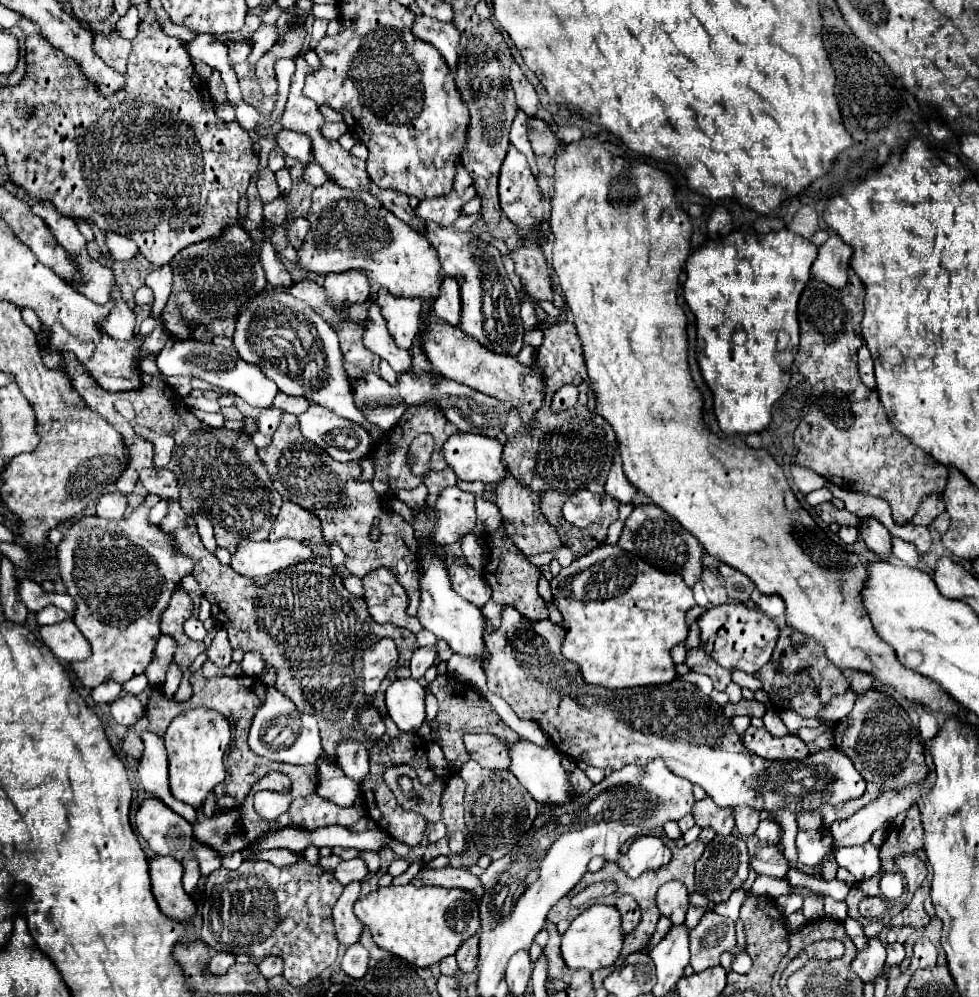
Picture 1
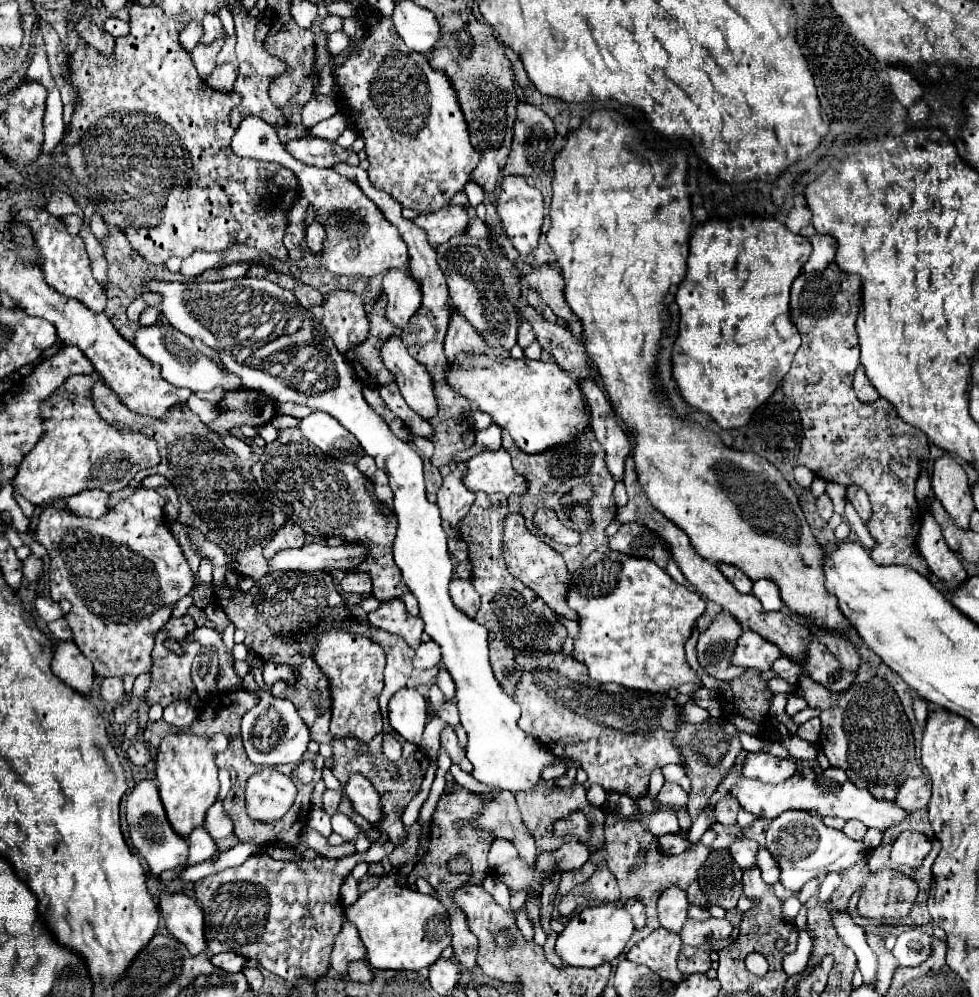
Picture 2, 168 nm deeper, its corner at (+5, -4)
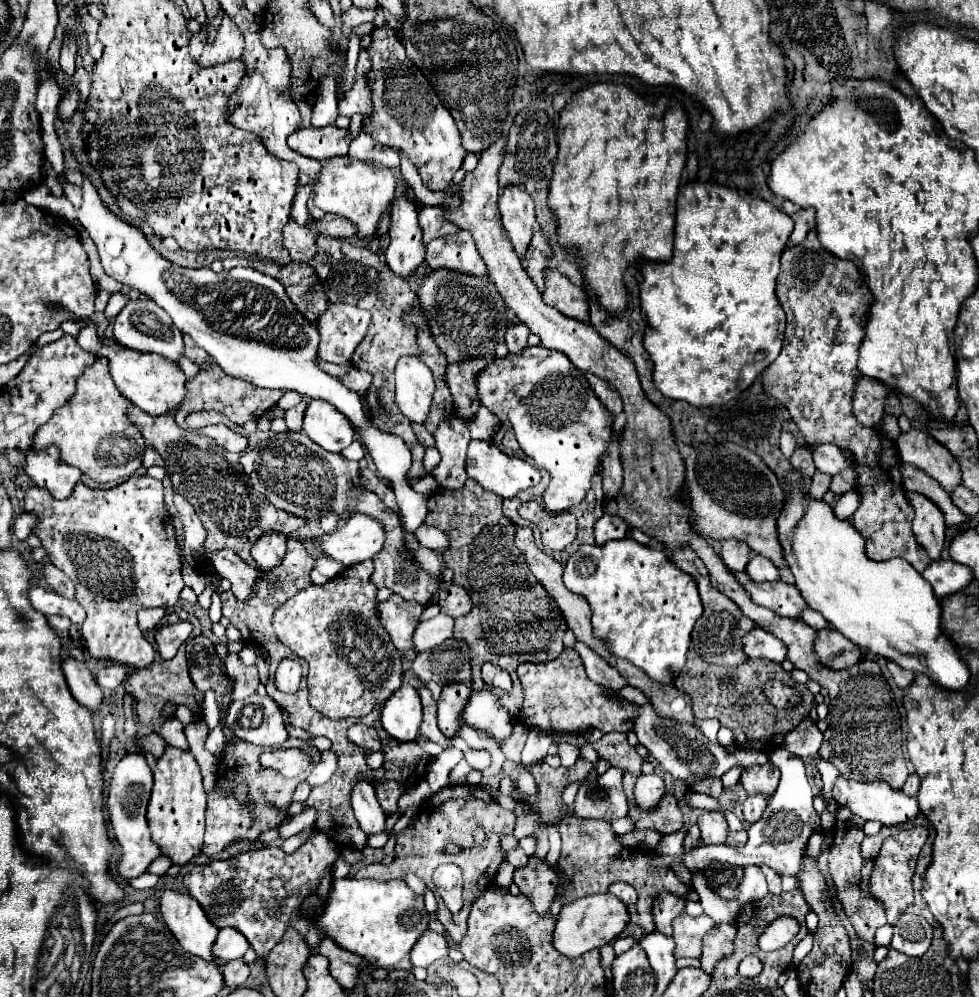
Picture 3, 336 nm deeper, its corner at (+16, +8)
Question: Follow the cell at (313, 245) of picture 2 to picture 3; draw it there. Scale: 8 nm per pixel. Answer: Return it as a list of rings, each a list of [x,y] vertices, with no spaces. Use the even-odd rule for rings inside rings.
[[[326,213],[322,219],[314,221],[314,229],[320,235],[332,237],[332,239],[346,239],[346,237],[356,235],[354,223],[348,219],[342,219],[340,215],[334,215],[334,213]]]

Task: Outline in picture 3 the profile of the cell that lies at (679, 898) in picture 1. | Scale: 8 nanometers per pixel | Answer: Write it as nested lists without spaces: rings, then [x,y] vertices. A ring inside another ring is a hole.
[[[658,893],[654,901],[656,929],[664,935],[672,935],[672,919],[682,915],[684,907],[686,907],[686,899],[676,897],[672,893]]]

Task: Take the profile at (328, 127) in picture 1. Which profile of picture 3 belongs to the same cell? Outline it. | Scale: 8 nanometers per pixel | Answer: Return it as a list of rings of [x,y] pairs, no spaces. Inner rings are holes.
[[[336,73],[324,77],[318,89],[314,113],[312,113],[312,127],[326,127],[332,125],[338,117],[338,93],[336,93]]]

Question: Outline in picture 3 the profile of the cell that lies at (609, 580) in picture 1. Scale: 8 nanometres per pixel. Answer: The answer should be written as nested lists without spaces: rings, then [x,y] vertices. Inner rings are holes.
[[[634,539],[612,541],[604,547],[584,545],[568,559],[564,567],[564,585],[588,599],[592,607],[592,627],[596,631],[596,637],[608,643],[610,651],[616,657],[628,659],[636,667],[644,669],[652,681],[660,683],[672,683],[674,675],[682,671],[692,629],[702,615],[702,603],[694,577],[680,571],[664,551],[642,545]]]

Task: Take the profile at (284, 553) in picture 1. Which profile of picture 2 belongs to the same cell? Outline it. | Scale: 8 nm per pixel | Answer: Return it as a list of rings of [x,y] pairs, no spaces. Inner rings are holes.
[[[303,545],[299,549],[283,549],[271,557],[269,569],[273,571],[323,571],[323,569],[349,569],[365,557],[363,545]]]

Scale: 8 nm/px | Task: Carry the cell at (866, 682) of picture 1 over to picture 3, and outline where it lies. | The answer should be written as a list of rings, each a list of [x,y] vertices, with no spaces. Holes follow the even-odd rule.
[[[730,571],[734,579],[744,587],[744,591],[750,595],[750,599],[758,605],[764,605],[772,609],[778,615],[784,617],[800,617],[800,611],[804,607],[804,599],[800,599],[800,593],[796,587],[784,583],[784,581],[774,581],[774,583],[754,583],[746,571]]]

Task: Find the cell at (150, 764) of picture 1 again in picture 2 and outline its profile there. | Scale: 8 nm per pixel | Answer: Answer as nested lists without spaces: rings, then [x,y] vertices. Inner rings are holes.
[[[201,825],[201,827],[195,827],[195,829],[191,831],[191,835],[187,837],[187,843],[189,843],[189,855],[187,855],[187,861],[185,861],[181,867],[175,869],[177,873],[185,871],[187,867],[191,867],[191,865],[195,865],[195,863],[207,861],[207,859],[211,859],[211,857],[217,853],[217,845],[215,845],[213,837],[205,831],[203,825]]]

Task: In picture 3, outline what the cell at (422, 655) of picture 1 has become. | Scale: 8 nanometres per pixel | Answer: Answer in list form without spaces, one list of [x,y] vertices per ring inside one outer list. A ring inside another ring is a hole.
[[[440,613],[434,619],[422,621],[414,633],[414,643],[416,643],[416,653],[424,653],[430,651],[432,647],[436,647],[438,643],[444,643],[446,639],[452,637],[452,627],[454,627],[454,619]]]

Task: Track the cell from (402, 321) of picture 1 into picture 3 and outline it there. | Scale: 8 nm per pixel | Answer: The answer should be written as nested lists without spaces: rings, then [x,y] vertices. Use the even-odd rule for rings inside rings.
[[[410,197],[394,199],[390,207],[390,245],[386,249],[386,265],[400,277],[408,277],[424,261],[422,233],[418,227],[418,211]]]

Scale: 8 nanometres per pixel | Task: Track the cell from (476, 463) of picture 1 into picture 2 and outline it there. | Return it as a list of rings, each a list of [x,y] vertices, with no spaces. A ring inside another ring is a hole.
[[[503,447],[497,451],[481,449],[471,459],[465,461],[465,467],[467,473],[463,477],[463,485],[473,493],[485,491],[511,495],[525,491],[525,483],[513,471],[511,455]]]

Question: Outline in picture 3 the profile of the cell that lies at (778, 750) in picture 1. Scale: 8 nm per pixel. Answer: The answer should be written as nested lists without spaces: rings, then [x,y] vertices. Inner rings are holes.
[[[770,763],[752,765],[752,767],[744,769],[744,773],[740,777],[748,795],[762,793],[768,799],[774,795],[776,787],[778,787],[778,779],[780,779],[780,771],[776,771],[776,767],[772,767]]]

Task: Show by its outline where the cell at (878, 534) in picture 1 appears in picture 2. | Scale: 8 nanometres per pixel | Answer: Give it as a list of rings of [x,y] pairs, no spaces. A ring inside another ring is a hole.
[[[849,487],[849,489],[847,489],[847,495],[849,495],[849,499],[851,499],[855,511],[857,511],[859,517],[863,519],[863,523],[867,525],[869,519],[871,519],[871,503],[869,503],[865,491],[863,491],[863,489],[855,489],[855,487]]]

